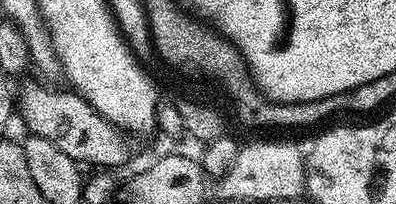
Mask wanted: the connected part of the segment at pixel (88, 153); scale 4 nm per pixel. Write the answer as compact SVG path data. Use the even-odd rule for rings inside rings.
M28 83L24 92L18 95L18 111L24 114L24 123L31 134L54 141L62 153L81 165L96 167L92 169L112 169L120 167L132 155L128 144L129 136L115 127L106 117L102 117L82 96L70 89L47 91L40 83Z

